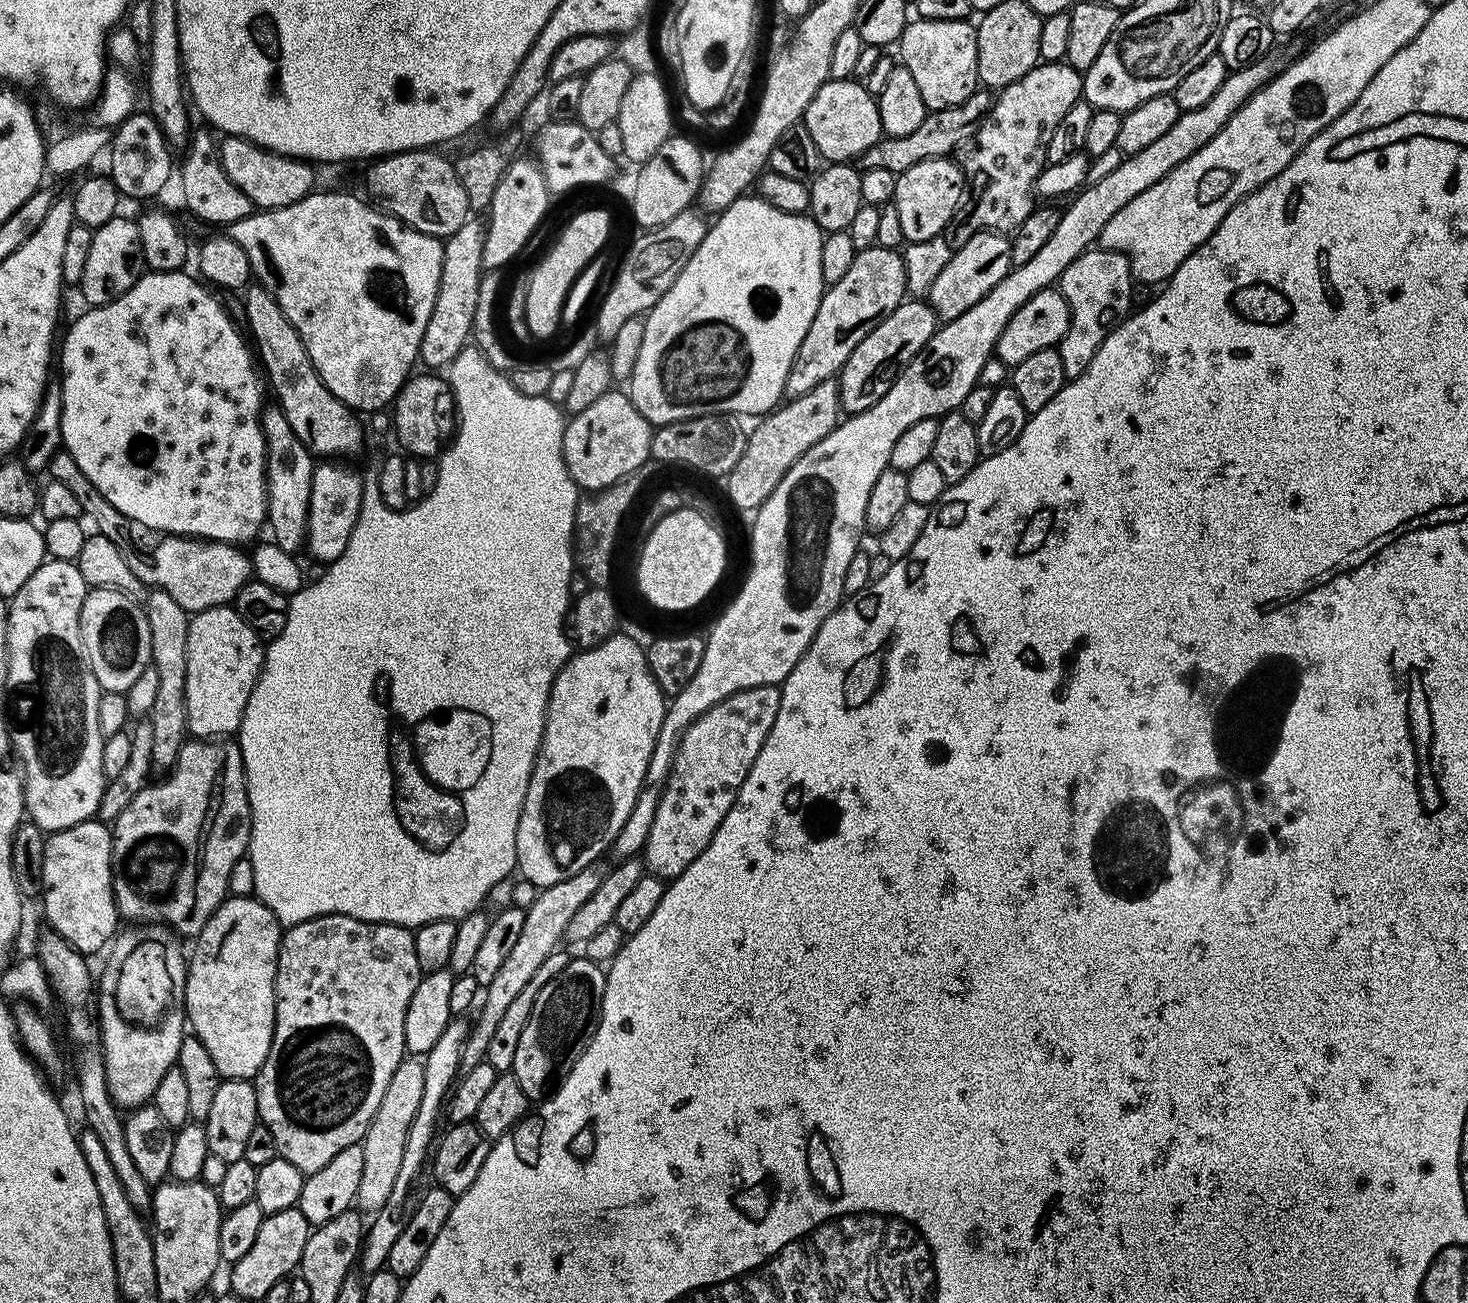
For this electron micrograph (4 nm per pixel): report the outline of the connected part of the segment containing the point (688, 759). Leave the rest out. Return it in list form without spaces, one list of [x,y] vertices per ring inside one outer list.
[[[777,685],[747,688],[727,696],[725,700],[706,710],[684,731],[684,737],[676,747],[668,783],[658,802],[658,814],[654,814],[654,826],[650,826],[650,834],[644,843],[642,859],[645,869],[651,875],[661,878],[681,876],[700,857],[702,850],[706,850],[722,818],[726,818],[730,806],[734,806],[736,791],[750,774],[750,766],[754,766],[754,758],[758,758],[758,750],[762,750],[770,734],[770,726],[774,726],[774,718],[778,718],[779,709],[780,688]]]

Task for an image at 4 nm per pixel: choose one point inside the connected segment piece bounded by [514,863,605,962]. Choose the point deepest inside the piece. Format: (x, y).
(548, 919)

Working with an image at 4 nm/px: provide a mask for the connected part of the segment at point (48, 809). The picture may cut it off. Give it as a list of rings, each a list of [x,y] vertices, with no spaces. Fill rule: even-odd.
[[[84,716],[84,728],[88,728],[88,732],[84,732],[84,756],[80,756],[80,764],[76,764],[76,768],[72,768],[64,780],[48,780],[48,776],[40,772],[40,764],[36,764],[36,748],[32,748],[32,736],[24,736],[24,740],[28,740],[24,748],[14,749],[15,755],[24,763],[24,807],[30,819],[45,833],[61,832],[70,826],[78,826],[78,822],[91,820],[100,811],[106,787],[106,777],[102,770],[105,737],[98,726],[98,716]]]

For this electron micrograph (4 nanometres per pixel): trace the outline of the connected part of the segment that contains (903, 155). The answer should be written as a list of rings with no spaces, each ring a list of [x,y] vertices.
[[[977,90],[970,94],[970,98],[966,98],[966,102],[958,102],[958,106],[937,112],[929,111],[919,132],[909,136],[881,138],[877,144],[870,146],[870,150],[866,150],[858,158],[859,167],[864,170],[873,168],[876,172],[899,174],[910,170],[910,166],[918,166],[918,162],[951,157],[978,131],[980,123],[988,117],[988,111],[992,109],[993,99],[991,91]]]

